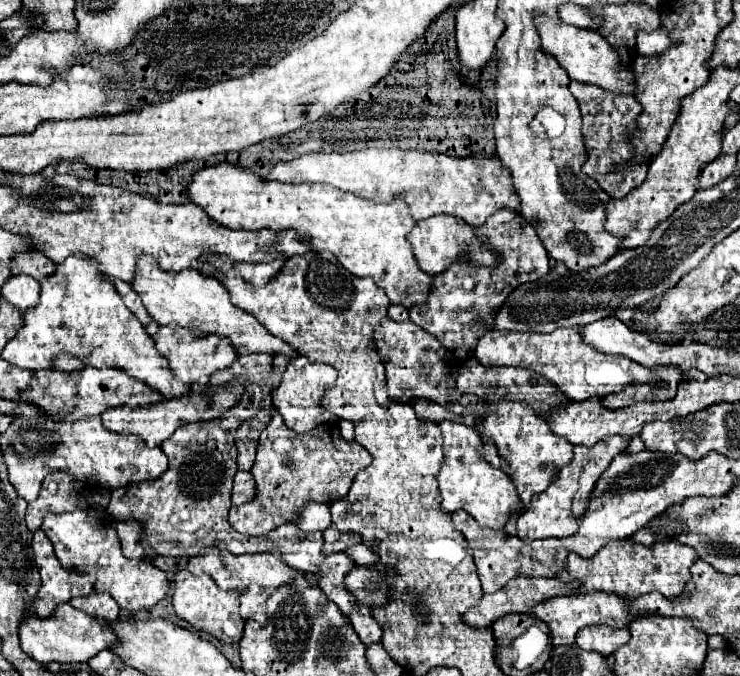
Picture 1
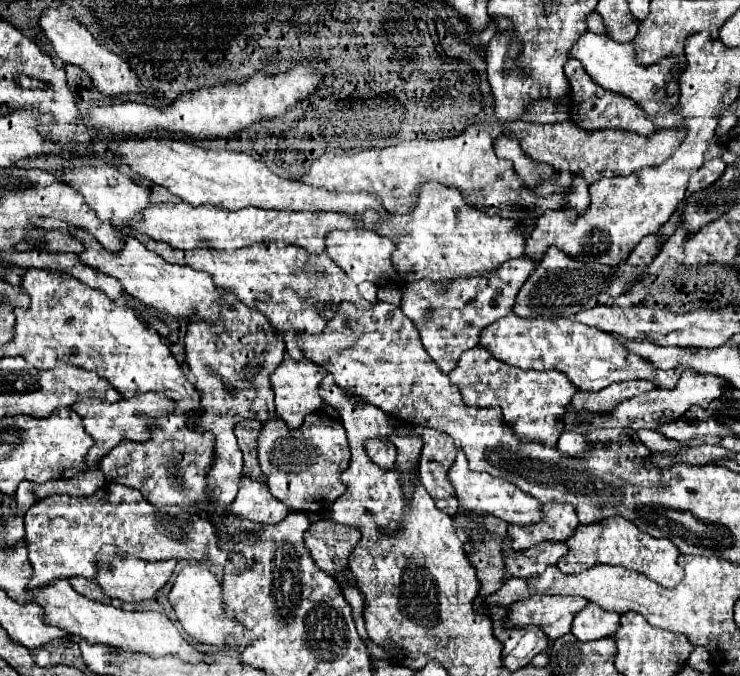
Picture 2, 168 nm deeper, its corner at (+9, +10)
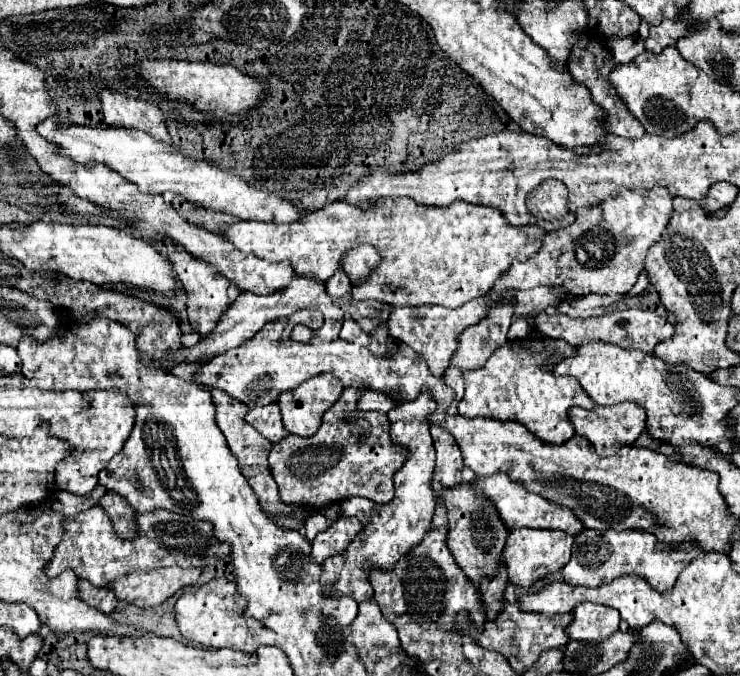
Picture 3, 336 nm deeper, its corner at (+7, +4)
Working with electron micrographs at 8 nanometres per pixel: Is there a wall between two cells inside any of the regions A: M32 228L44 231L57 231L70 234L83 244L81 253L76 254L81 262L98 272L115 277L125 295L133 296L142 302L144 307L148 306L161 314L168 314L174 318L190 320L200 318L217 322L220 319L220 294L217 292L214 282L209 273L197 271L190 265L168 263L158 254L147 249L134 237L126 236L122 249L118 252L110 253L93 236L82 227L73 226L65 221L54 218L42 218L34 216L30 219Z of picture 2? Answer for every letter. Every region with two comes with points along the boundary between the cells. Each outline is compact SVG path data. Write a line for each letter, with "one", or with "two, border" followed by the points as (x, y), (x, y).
A: one

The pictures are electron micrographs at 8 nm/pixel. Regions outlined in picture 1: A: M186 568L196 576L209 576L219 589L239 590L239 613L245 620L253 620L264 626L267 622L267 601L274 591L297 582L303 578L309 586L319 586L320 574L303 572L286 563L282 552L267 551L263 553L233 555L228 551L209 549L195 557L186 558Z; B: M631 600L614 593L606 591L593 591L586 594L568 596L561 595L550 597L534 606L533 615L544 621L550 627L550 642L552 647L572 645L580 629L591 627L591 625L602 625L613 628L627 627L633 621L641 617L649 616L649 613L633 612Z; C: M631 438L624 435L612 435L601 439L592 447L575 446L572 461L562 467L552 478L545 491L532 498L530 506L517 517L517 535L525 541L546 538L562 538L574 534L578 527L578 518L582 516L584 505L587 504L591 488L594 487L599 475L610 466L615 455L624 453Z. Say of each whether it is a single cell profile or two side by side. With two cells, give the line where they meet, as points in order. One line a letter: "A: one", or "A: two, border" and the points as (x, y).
A: one
B: one
C: one

